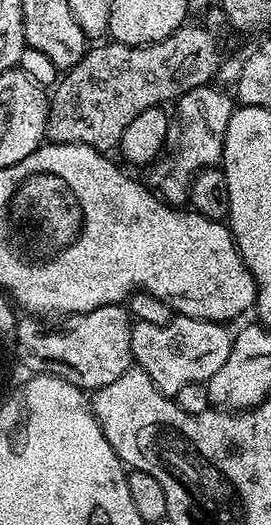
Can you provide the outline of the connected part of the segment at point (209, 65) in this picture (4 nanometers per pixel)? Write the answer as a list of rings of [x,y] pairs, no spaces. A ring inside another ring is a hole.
[[[190,27],[177,28],[171,36],[155,44],[109,42],[99,48],[91,47],[86,57],[76,66],[65,69],[64,75],[57,81],[54,96],[52,92],[48,100],[46,136],[56,144],[87,144],[100,152],[109,153],[117,149],[120,134],[124,134],[125,127],[132,122],[132,118],[136,118],[136,114],[144,114],[144,110],[149,108],[169,105],[169,100],[170,103],[177,101],[188,90],[209,85],[210,78],[220,68],[218,44],[208,29]]]

